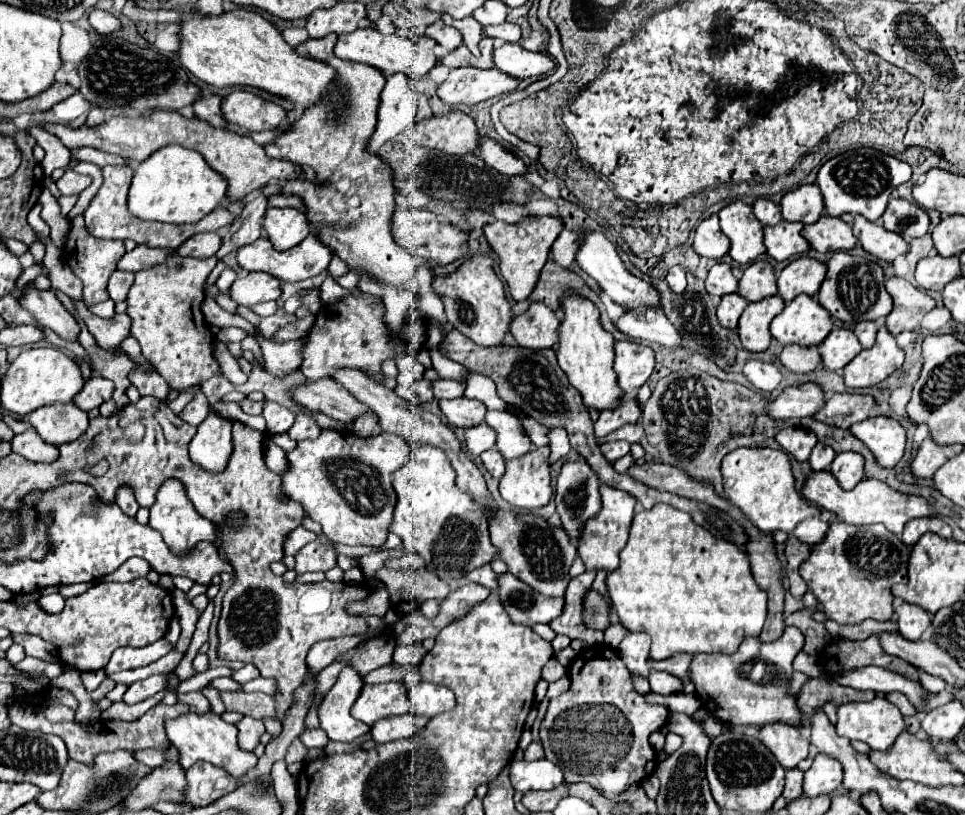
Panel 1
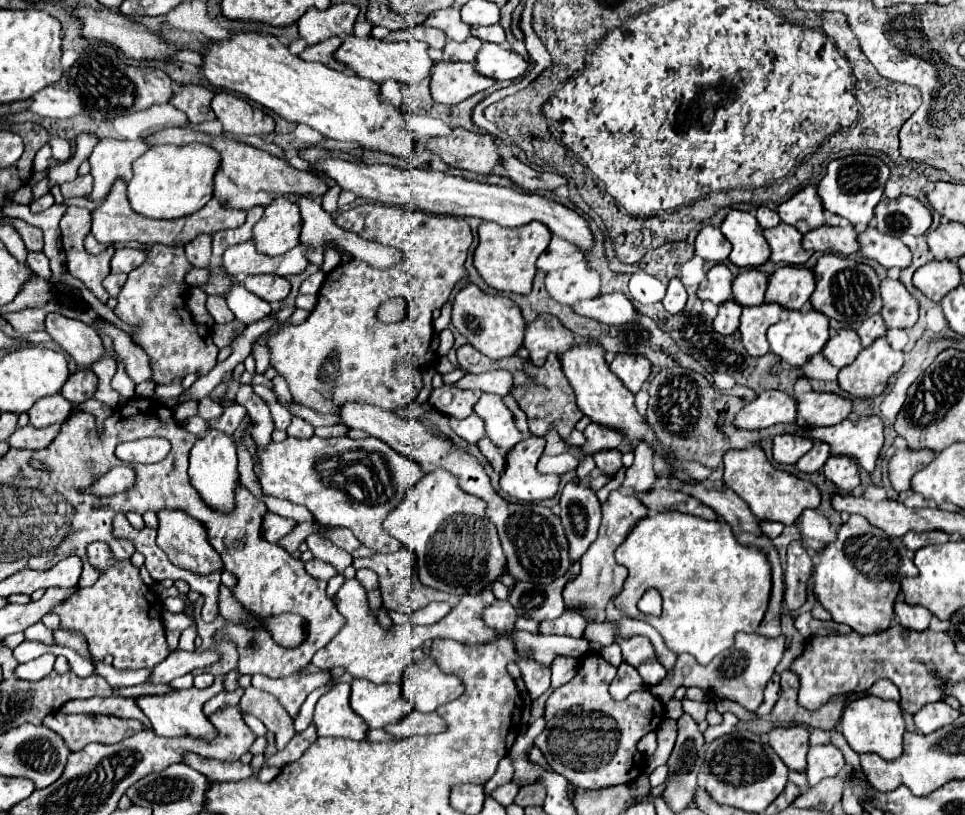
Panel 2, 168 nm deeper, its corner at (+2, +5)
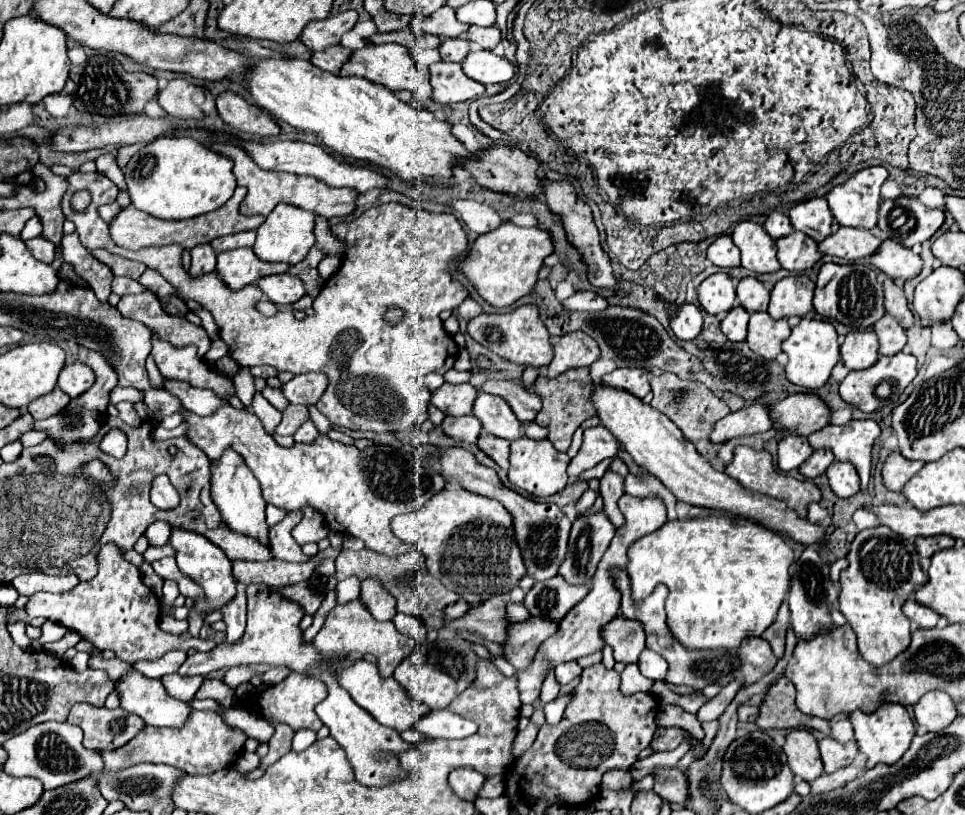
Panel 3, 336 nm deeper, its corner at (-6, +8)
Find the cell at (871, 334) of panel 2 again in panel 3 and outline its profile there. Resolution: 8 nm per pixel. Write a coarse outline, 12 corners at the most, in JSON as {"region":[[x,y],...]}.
{"region":[[890,315],[874,323],[882,355],[906,345],[906,331]]}

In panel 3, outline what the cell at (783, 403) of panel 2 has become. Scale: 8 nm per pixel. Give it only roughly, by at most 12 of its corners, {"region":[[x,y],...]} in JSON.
{"region":[[768,407],[728,413],[710,431],[714,445],[772,427]]}

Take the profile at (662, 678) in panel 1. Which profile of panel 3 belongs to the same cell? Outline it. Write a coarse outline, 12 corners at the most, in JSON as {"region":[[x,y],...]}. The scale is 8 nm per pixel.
{"region":[[644,649],[638,659],[640,673],[662,681],[668,663],[658,653]]}

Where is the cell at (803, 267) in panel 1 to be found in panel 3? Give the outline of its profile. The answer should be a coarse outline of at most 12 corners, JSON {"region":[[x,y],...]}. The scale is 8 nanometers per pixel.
{"region":[[784,277],[770,293],[772,319],[812,311],[814,283]]}

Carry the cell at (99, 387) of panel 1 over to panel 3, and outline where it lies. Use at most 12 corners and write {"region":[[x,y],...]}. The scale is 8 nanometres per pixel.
{"region":[[84,363],[64,365],[58,387],[72,399],[88,391],[94,375]]}

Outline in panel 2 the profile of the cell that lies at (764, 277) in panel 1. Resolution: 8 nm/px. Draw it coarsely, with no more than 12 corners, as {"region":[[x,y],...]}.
{"region":[[744,270],[732,282],[732,298],[742,306],[764,302],[768,276]]}

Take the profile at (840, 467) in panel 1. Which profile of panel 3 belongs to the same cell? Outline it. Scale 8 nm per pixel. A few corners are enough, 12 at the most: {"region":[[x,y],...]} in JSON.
{"region":[[834,461],[826,475],[840,499],[860,491],[852,463]]}

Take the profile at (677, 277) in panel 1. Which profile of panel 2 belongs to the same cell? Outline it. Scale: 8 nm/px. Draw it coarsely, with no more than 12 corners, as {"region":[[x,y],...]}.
{"region":[[680,278],[668,282],[664,308],[672,314],[684,310],[686,288]]}

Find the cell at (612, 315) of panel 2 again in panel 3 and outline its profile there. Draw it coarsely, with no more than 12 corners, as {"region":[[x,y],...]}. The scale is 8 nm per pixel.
{"region":[[578,291],[564,299],[568,311],[602,311],[606,299],[594,291]]}

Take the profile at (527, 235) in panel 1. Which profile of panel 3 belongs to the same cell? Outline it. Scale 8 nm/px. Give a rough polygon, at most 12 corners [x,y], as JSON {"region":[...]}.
{"region":[[506,221],[480,235],[456,269],[502,309],[532,291],[554,245]]}

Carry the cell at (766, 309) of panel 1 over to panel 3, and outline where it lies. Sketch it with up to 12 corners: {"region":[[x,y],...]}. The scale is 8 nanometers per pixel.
{"region":[[752,313],[750,349],[772,361],[790,335],[786,319]]}

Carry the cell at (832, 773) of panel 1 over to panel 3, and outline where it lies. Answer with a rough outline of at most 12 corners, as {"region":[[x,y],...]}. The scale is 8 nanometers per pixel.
{"region":[[820,741],[824,771],[848,767],[858,755],[854,741]]}

